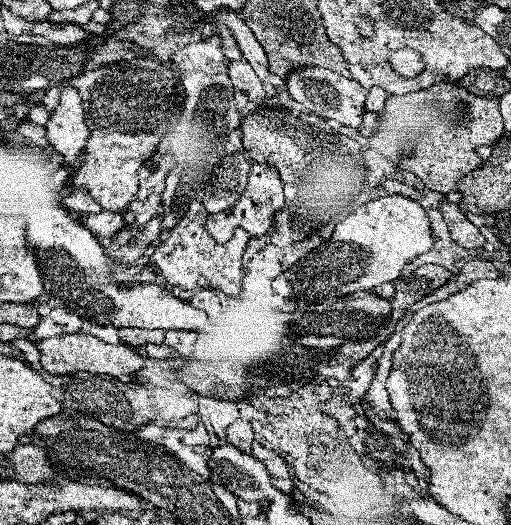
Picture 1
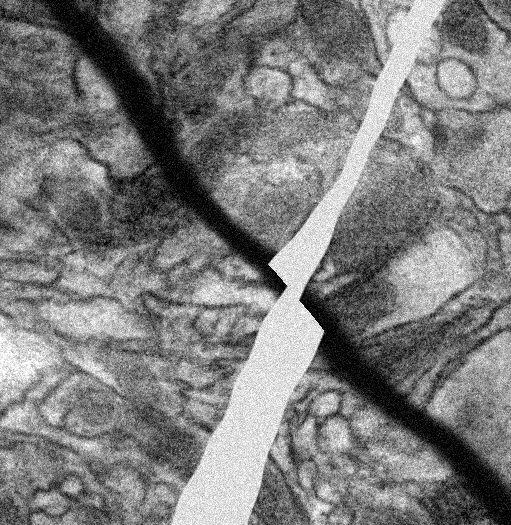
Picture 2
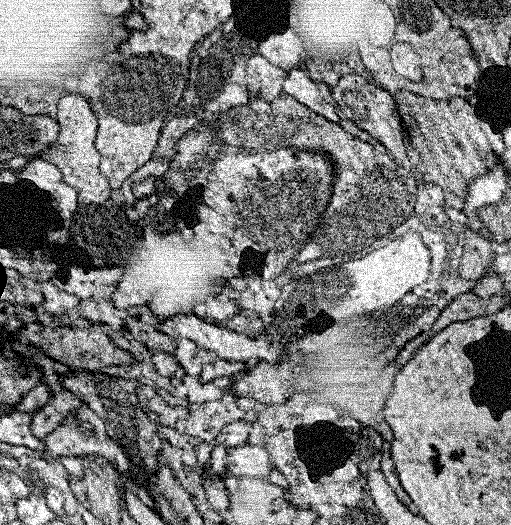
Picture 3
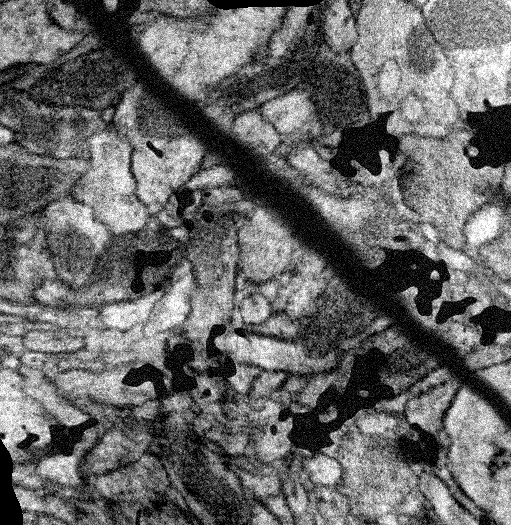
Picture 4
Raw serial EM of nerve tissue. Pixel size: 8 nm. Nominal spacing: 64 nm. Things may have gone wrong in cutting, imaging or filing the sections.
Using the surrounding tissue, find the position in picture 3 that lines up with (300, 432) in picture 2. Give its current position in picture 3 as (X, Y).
(209, 461)

